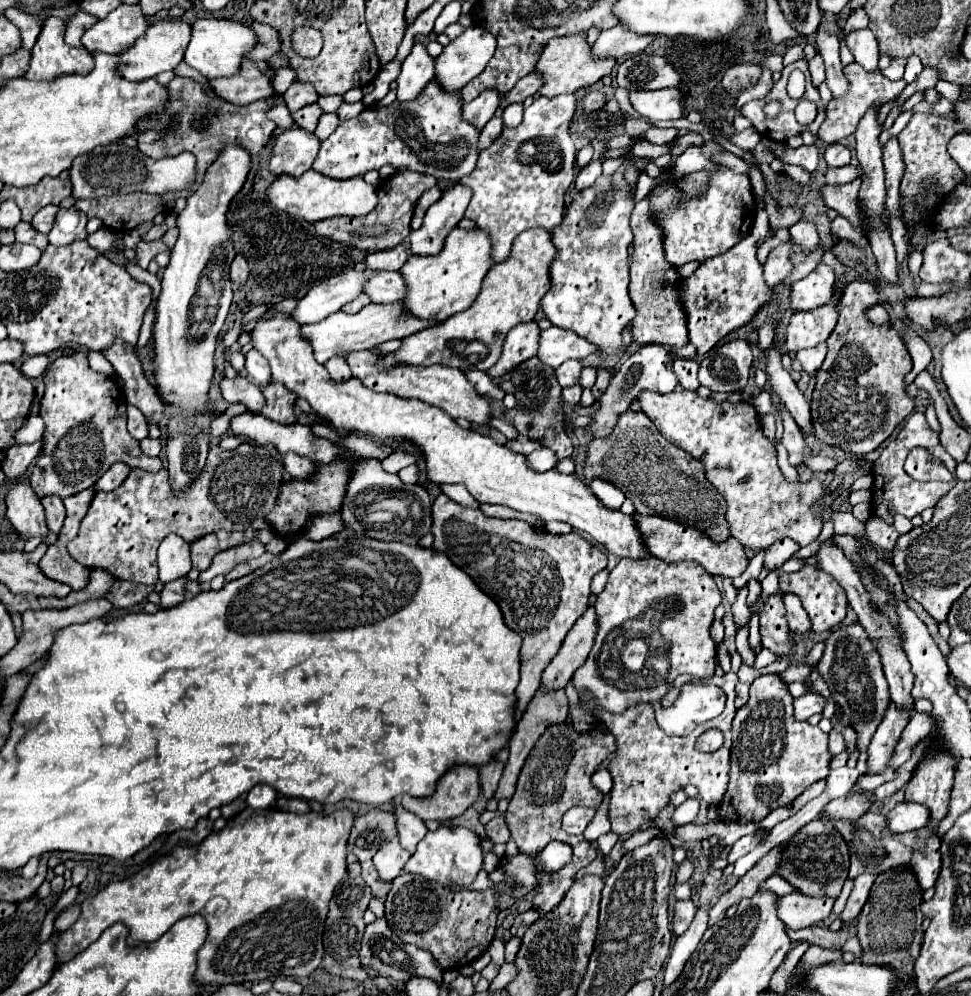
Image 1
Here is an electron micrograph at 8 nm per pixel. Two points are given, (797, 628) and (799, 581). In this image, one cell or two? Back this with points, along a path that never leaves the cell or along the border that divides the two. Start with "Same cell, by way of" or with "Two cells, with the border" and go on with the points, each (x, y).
Two cells, with the border (781, 593), (793, 592), (794, 594), (797, 594), (800, 597), (802, 606), (804, 607), (804, 610), (808, 613), (808, 616), (810, 617), (812, 630)

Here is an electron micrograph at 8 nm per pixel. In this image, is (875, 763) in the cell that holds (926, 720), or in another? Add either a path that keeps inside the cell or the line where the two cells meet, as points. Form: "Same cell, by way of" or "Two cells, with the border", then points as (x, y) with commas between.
Two cells, with the border (889, 767), (890, 762), (893, 761), (894, 752), (902, 732), (910, 721), (911, 713)

